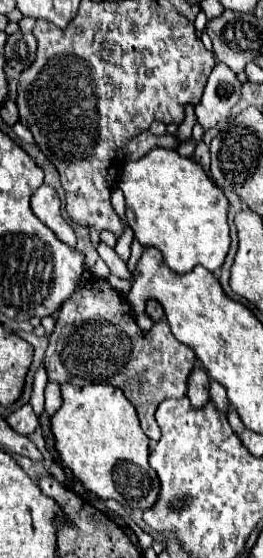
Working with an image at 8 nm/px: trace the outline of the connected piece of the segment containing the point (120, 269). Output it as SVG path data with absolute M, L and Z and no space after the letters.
M98 245L98 253L100 253L100 257L104 259L104 263L108 265L108 269L110 269L110 273L114 275L114 277L118 277L118 279L122 279L122 281L130 281L130 271L128 271L128 267L126 267L126 263L116 255L116 251L114 249L110 249L110 247L106 247L106 245Z

